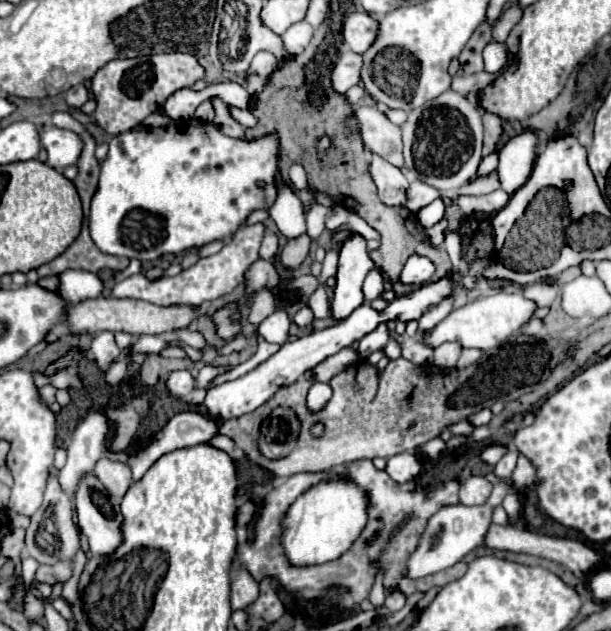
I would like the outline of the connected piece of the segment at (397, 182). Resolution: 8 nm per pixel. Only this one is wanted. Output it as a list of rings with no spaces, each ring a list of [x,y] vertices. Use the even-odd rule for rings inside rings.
[[[374,155],[370,163],[370,175],[378,187],[378,197],[382,203],[398,207],[406,201],[406,189],[408,179],[402,175],[402,171],[390,163],[386,163],[382,157]]]

